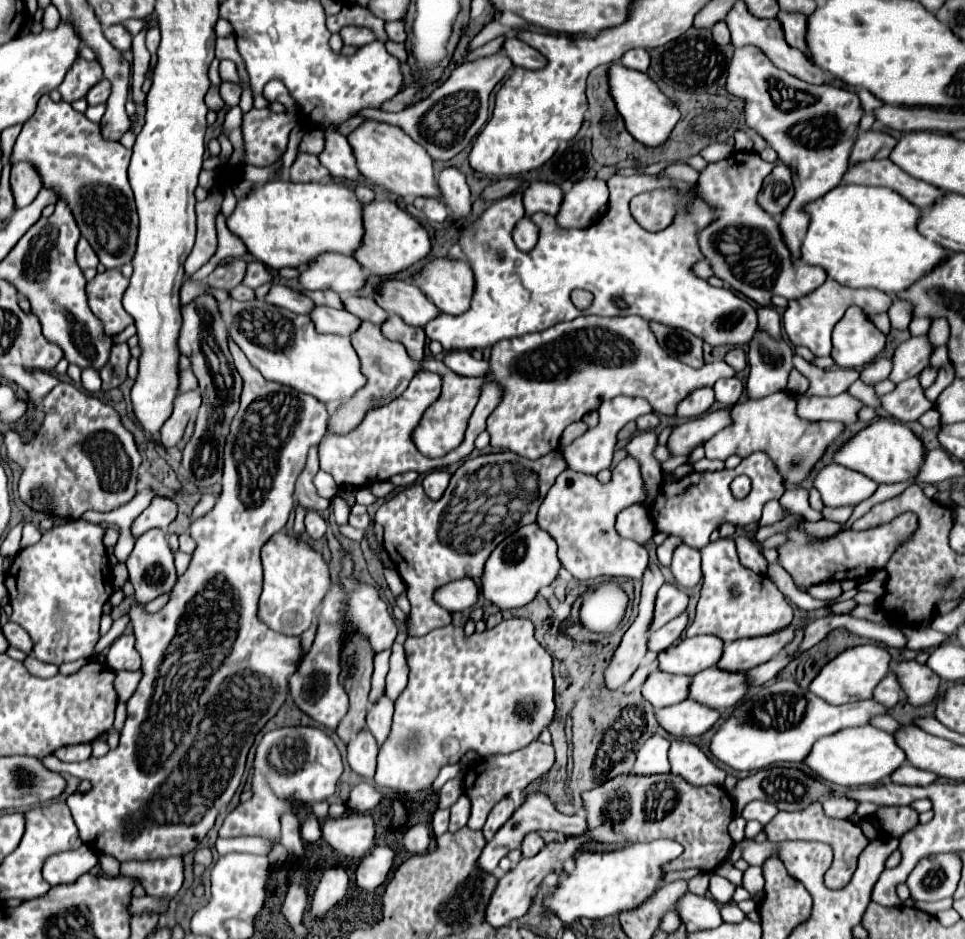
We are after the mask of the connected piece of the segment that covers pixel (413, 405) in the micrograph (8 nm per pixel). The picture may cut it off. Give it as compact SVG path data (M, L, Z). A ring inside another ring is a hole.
M419 371L411 379L409 387L397 399L393 399L391 403L387 403L383 407L369 409L365 413L363 421L353 431L345 433L345 435L335 435L335 433L327 431L319 443L319 467L323 471L327 471L329 475L333 475L333 479L337 481L339 487L361 489L361 487L367 487L373 483L389 481L397 473L405 473L405 471L427 473L427 471L463 461L475 449L473 441L485 429L485 421L487 421L489 413L493 411L493 407L497 407L497 403L501 399L501 391L495 383L485 385L481 391L479 403L467 421L467 435L465 435L463 443L459 447L455 447L451 453L447 453L445 457L431 459L431 457L425 457L419 453L411 435L413 435L413 429L419 425L423 413L439 399L439 395L441 395L439 375L429 373L429 371Z

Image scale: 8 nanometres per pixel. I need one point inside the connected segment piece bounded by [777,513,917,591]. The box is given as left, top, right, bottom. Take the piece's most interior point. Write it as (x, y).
(851, 554)

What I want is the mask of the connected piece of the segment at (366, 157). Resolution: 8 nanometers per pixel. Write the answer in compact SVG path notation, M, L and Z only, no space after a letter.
M367 119L347 135L347 141L353 149L357 169L363 179L399 197L439 197L439 189L431 173L431 157L403 129Z

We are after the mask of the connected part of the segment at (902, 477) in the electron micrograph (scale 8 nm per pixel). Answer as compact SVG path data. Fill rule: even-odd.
M881 417L873 421L869 427L861 429L849 441L845 441L833 453L833 463L859 471L875 483L901 483L913 479L919 473L919 467L923 463L923 445L909 427L895 423L889 417Z

